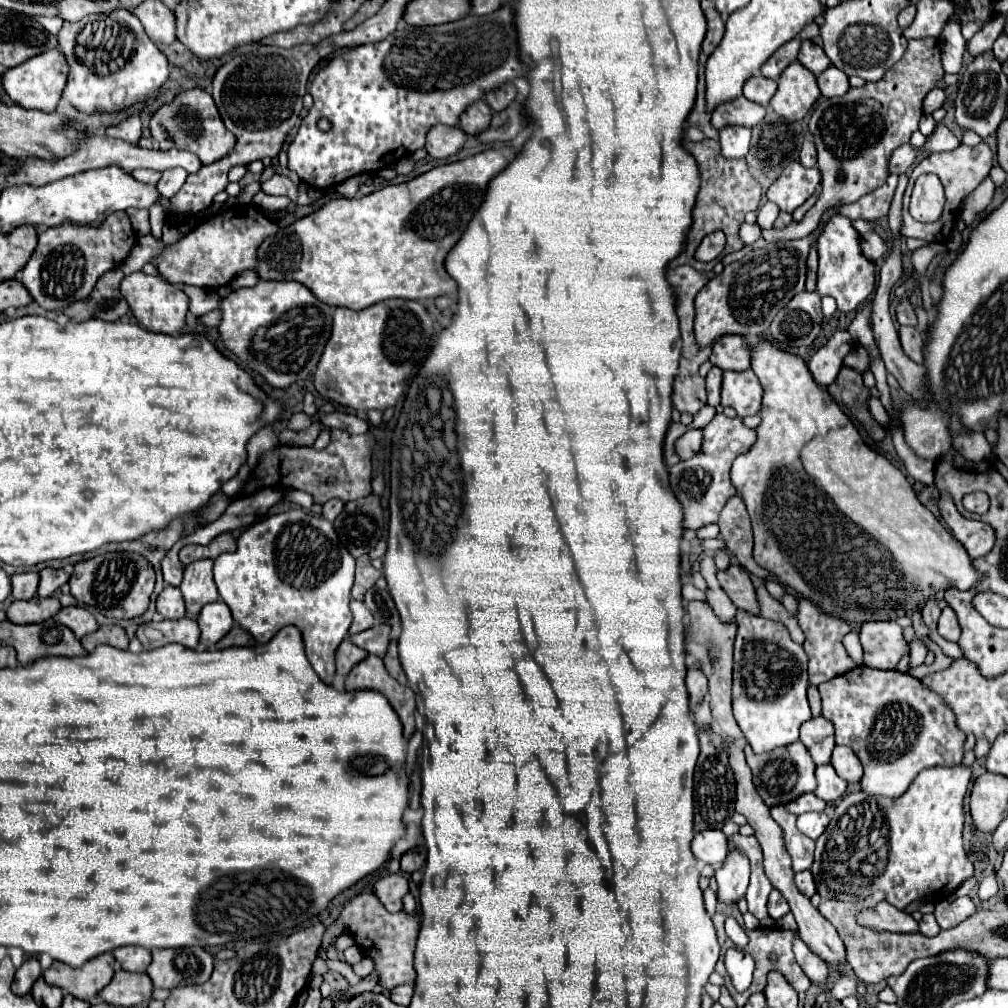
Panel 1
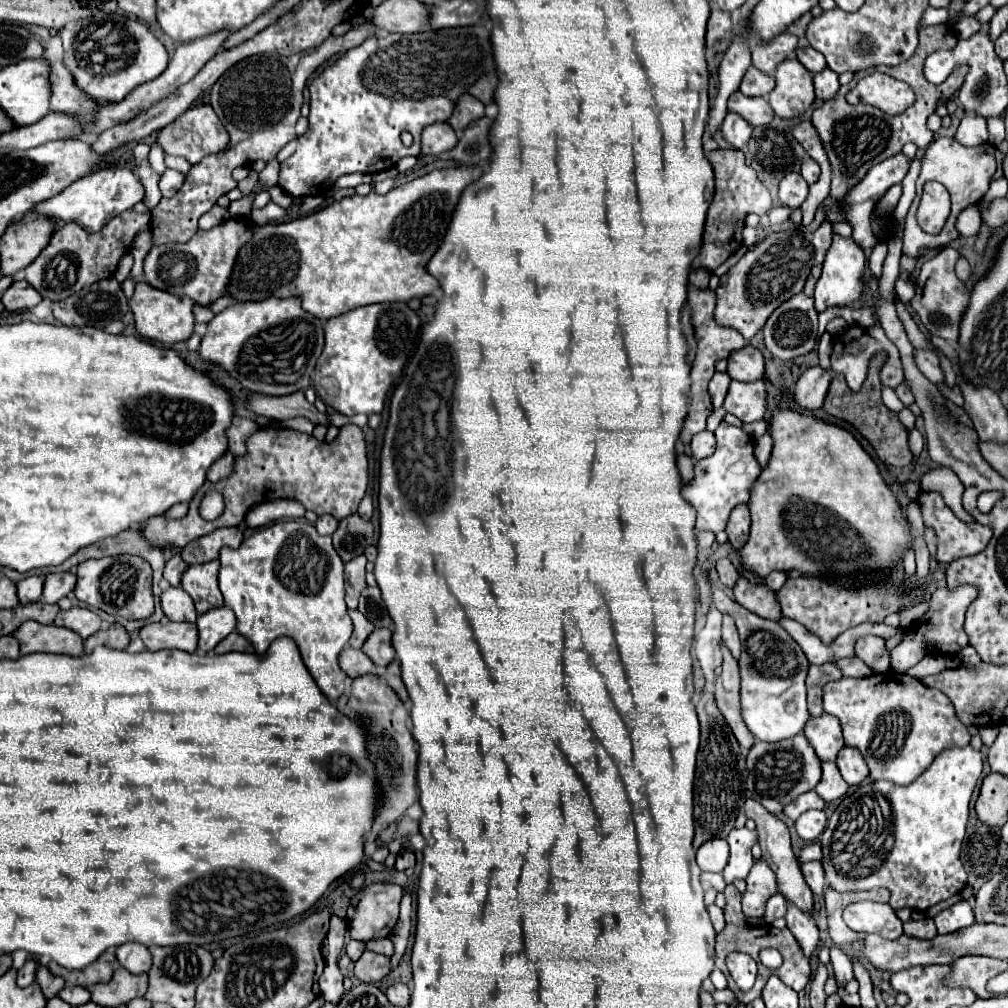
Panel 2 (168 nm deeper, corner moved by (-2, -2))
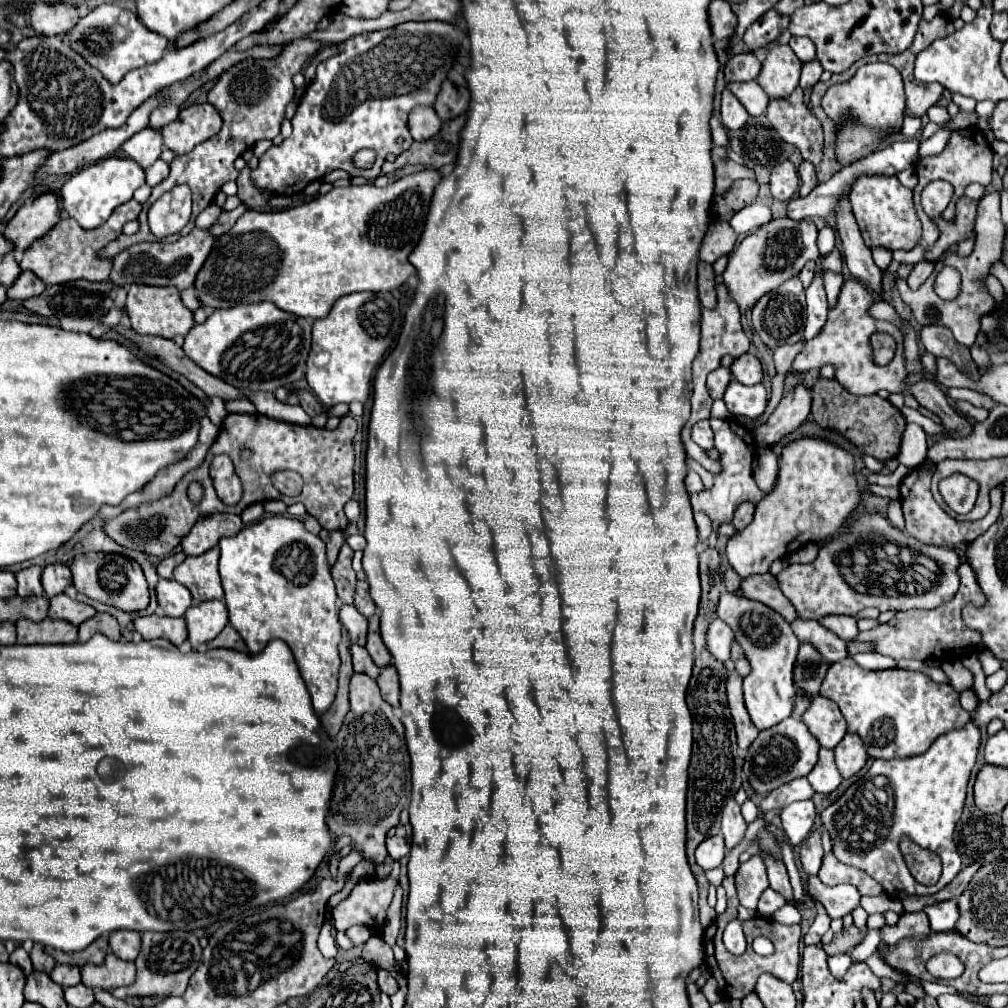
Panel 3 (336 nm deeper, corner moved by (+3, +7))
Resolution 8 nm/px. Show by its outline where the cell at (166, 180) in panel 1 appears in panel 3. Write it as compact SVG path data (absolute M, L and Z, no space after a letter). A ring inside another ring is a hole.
M158 158L158 160L156 160L152 166L148 166L144 172L146 172L146 184L148 184L148 186L156 186L156 184L160 184L160 182L168 176L170 166Z

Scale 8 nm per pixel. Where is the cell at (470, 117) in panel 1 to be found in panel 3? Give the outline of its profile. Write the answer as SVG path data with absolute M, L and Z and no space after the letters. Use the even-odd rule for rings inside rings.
M446 80L442 82L442 90L438 92L434 110L442 122L448 122L450 118L464 114L468 110L468 102L470 102L470 92L464 86L454 86L450 80Z

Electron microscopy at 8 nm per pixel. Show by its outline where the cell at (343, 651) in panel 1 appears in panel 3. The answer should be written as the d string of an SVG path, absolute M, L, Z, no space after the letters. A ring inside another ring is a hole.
M352 644L350 646L350 652L352 652L352 662L354 662L354 672L362 672L362 674L368 674L370 678L378 678L378 674L380 674L380 668L372 662L372 658L370 658L370 654L368 654L368 650L366 648L362 648L362 646L356 646L356 644Z

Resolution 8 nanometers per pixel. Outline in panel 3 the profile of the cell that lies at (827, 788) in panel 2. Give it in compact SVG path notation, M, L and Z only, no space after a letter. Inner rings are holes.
M820 748L820 758L818 758L814 770L806 778L816 792L820 792L820 794L834 792L842 782L842 776L840 776L836 762L834 762L834 752Z

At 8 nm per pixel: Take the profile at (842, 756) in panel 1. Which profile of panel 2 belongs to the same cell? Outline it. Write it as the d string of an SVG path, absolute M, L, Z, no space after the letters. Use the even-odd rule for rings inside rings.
M843 747L839 751L837 767L839 767L843 779L849 785L857 785L857 783L861 783L869 775L867 763L865 763L865 759L861 757L861 753L855 747Z

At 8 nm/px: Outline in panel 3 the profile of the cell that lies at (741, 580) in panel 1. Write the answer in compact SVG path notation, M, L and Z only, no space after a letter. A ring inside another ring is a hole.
M770 572L744 578L740 590L746 598L758 600L758 602L770 606L772 610L776 610L778 614L782 614L786 618L786 622L794 622L798 618L792 602L782 594L782 590L778 588L776 578Z

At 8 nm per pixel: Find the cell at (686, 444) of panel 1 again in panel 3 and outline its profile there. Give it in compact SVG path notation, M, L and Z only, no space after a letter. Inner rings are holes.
M700 420L698 424L694 424L692 428L692 440L702 446L704 450L714 448L714 438L712 438L712 428L708 424L708 420Z

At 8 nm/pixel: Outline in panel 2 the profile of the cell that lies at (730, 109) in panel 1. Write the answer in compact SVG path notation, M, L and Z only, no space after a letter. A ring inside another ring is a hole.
M733 93L727 103L729 113L741 115L749 125L767 125L773 119L773 109L765 97L745 97L743 93Z

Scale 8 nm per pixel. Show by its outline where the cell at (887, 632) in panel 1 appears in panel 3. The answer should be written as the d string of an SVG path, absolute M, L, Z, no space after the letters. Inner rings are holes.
M830 614L826 618L820 618L818 622L822 622L822 626L826 626L828 630L834 630L834 634L838 634L838 638L842 638L846 642L854 640L858 634L858 626L856 626L856 620L852 616Z

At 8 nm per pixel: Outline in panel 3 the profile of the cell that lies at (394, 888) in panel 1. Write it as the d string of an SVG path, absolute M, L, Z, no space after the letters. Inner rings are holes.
M368 878L356 884L352 894L332 910L336 930L348 930L354 924L382 928L396 886L398 880L394 878Z

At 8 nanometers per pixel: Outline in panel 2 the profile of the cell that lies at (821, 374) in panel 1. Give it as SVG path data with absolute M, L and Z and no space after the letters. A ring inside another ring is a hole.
M821 365L809 367L795 385L795 401L799 407L813 411L823 405L823 399L827 395L827 387L831 383L833 373L823 369Z

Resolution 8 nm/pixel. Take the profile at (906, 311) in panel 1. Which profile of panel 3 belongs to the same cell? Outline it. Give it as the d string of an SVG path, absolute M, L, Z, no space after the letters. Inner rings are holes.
M950 388L948 392L950 392L950 396L952 396L954 400L966 400L966 402L970 402L970 404L972 404L972 406L976 406L976 408L992 410L992 408L994 408L994 404L996 404L992 398L988 398L988 396L984 396L984 394L978 394L978 392L972 392L972 390L958 390L958 388Z

